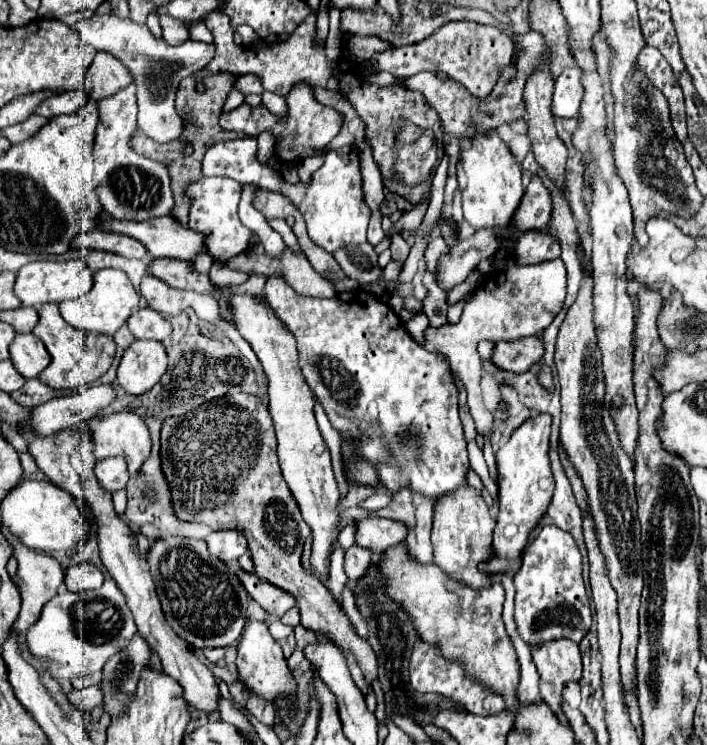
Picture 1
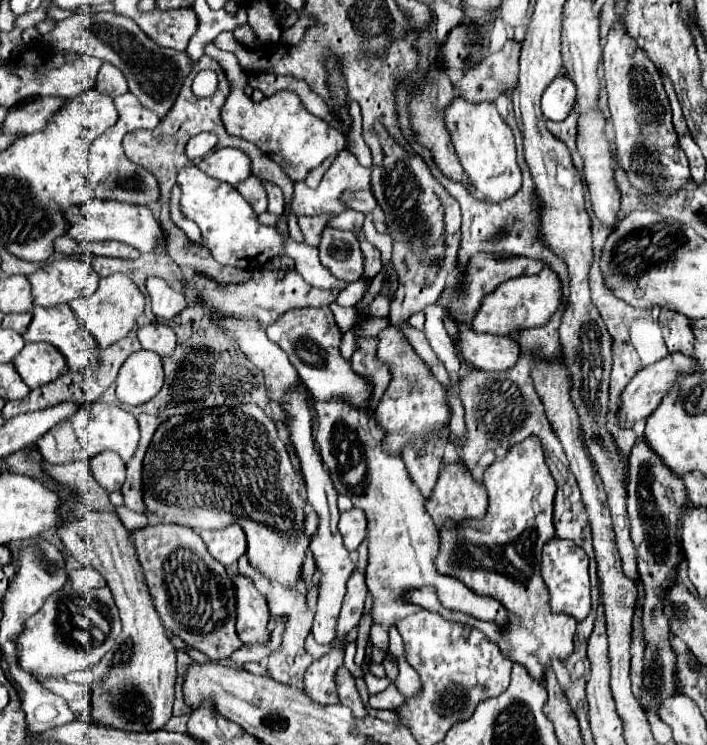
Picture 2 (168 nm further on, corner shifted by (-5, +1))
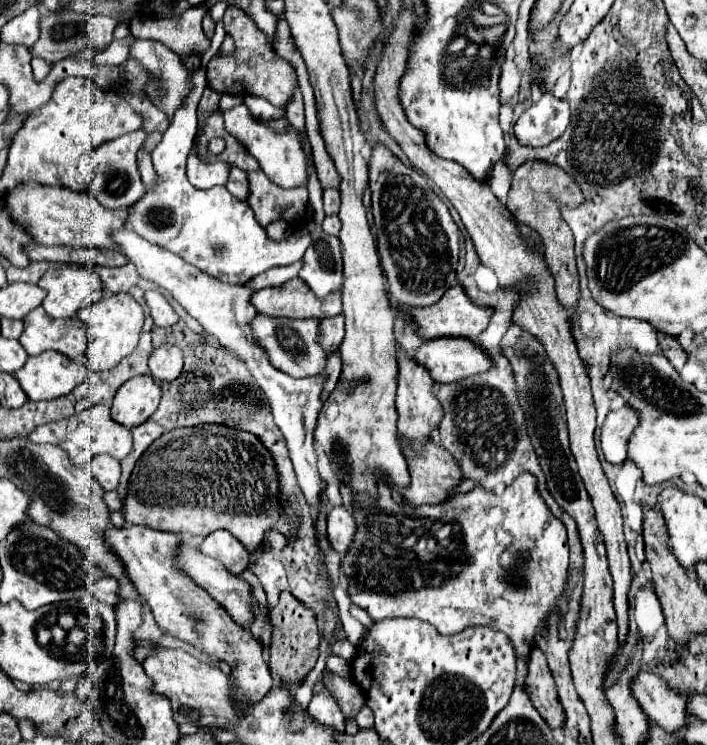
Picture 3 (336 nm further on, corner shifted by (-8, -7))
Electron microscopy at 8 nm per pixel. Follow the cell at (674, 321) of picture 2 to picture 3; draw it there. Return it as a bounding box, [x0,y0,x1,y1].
[658,333,686,371]

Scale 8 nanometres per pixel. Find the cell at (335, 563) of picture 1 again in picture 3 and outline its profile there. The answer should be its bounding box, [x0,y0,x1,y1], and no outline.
[355,705,374,729]

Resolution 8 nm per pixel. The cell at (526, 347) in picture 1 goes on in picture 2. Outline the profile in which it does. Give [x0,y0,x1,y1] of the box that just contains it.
[459,331,521,371]

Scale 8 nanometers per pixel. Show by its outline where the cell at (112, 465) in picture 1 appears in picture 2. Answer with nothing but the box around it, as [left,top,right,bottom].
[91,451,125,493]

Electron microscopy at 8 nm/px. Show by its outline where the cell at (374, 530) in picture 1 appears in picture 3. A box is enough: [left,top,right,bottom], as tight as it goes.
[326,507,356,555]

